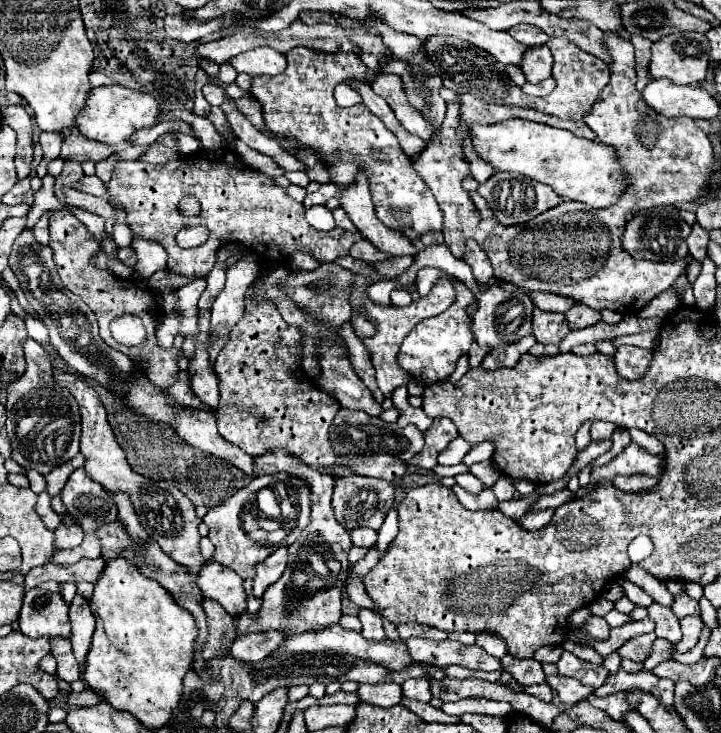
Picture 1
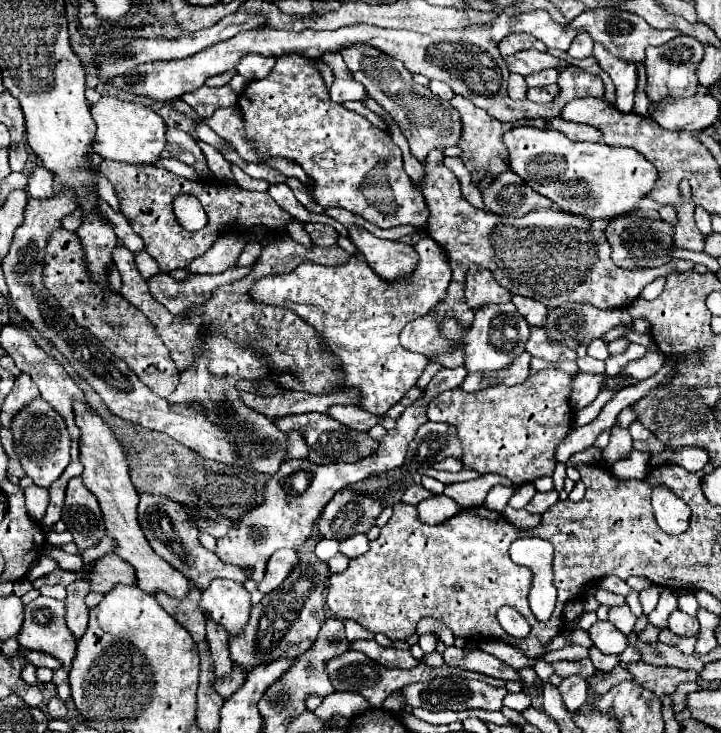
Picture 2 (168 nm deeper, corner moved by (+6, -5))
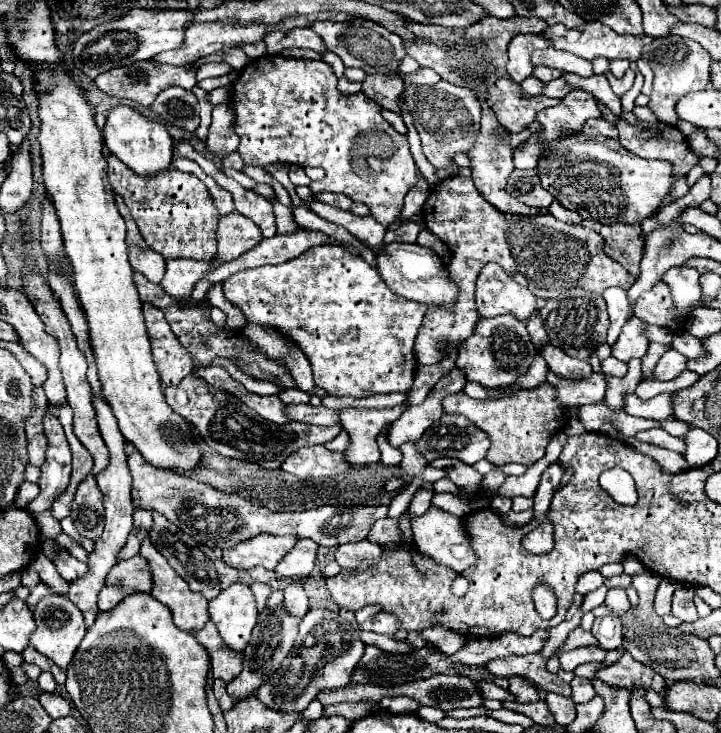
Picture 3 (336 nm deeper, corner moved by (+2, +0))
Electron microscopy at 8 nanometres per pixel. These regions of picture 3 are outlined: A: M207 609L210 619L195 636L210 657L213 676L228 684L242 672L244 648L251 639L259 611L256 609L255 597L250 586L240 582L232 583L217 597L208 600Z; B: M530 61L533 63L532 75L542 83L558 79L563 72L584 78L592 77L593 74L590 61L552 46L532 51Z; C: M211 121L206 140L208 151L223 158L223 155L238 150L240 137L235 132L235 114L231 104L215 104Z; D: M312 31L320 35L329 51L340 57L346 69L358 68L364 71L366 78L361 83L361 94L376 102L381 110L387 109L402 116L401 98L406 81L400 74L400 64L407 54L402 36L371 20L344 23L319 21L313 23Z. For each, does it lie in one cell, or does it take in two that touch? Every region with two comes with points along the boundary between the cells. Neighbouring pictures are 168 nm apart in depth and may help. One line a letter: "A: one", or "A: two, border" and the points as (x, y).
A: two, border (209, 619), (219, 636), (229, 646), (242, 652)
B: two, border (533, 66), (550, 66), (562, 72)
C: one
D: two, border (366, 74), (380, 73), (386, 76), (401, 77)

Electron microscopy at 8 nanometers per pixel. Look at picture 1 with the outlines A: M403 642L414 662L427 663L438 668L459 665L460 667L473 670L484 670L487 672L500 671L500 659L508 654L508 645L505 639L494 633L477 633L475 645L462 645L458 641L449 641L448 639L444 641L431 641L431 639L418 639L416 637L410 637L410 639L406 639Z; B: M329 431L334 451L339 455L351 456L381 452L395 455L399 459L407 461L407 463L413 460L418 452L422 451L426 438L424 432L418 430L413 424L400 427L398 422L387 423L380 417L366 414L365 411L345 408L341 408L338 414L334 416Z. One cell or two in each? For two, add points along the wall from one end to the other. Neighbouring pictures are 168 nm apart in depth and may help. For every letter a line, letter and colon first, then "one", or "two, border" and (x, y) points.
A: two, border (475, 644), (487, 652), (499, 659)
B: one

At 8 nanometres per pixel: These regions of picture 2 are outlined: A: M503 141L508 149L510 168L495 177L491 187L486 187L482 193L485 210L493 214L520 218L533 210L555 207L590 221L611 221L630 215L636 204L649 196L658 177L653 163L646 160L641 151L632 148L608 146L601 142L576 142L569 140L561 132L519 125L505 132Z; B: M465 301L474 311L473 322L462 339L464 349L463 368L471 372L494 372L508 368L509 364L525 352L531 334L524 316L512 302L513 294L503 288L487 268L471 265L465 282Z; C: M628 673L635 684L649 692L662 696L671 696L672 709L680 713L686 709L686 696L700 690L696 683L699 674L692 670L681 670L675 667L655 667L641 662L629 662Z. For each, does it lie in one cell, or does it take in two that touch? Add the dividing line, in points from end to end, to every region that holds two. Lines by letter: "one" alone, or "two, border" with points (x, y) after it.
A: two, border (509, 169), (515, 172), (535, 191), (546, 196), (554, 206)
B: two, border (511, 301), (503, 304), (483, 305), (474, 311)
C: two, border (695, 681), (680, 683), (671, 695)

